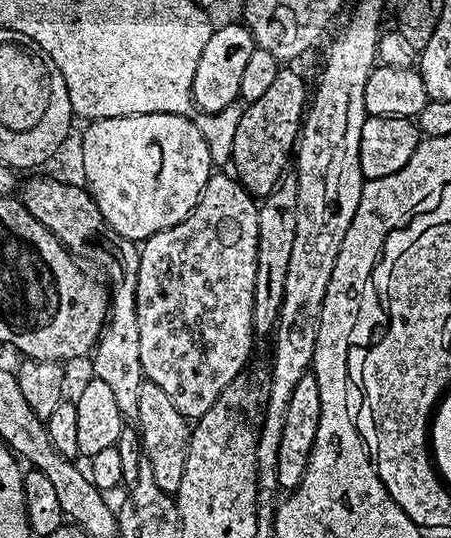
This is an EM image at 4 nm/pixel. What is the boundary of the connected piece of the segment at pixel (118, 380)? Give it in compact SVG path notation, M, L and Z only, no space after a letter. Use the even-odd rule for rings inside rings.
M40 174L29 175L32 177L25 184L23 181L19 185L20 203L26 206L26 210L30 210L30 214L34 214L34 218L38 218L38 222L42 222L42 226L49 228L73 256L83 258L85 261L87 261L86 259L105 260L108 263L108 280L106 279L107 287L110 289L108 319L105 320L104 329L100 331L100 336L96 340L96 347L90 353L91 375L97 380L106 382L106 386L110 386L110 390L114 390L114 398L118 398L118 410L121 414L125 418L134 418L138 414L138 394L136 392L145 381L142 358L139 355L138 314L136 313L136 283L138 282L138 262L140 261L137 241L122 238L122 234L109 228L106 218L102 218L102 210L98 210L87 187L81 186L79 183L77 183L78 185L67 184L66 181L55 180L52 176L36 175Z

